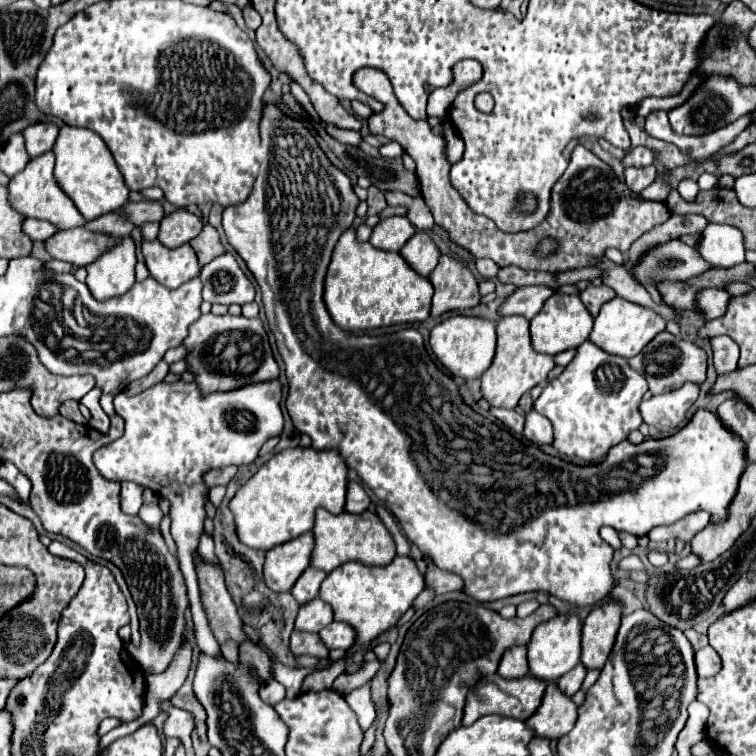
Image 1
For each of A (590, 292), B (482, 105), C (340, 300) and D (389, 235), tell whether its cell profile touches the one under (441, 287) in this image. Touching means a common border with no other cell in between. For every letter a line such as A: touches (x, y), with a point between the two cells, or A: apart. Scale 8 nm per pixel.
A: apart
B: apart
C: touches (432, 294)
D: apart

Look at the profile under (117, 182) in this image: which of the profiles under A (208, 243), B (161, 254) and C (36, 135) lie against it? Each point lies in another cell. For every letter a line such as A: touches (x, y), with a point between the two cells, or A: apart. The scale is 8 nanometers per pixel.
A: apart
B: apart
C: touches (55, 139)

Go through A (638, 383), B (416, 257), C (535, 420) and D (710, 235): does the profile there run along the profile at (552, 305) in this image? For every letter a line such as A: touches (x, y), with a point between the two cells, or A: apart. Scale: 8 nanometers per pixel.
A: touches (581, 343)
B: apart
C: apart
D: apart

